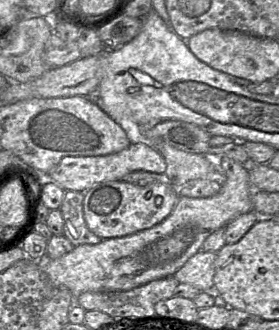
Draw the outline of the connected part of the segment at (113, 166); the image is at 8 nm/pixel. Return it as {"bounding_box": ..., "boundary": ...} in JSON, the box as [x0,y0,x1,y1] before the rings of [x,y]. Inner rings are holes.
{"bounding_box":[47,142,166,192],"boundary":[[[140,142],[131,144],[128,148],[109,155],[63,157],[60,162],[48,172],[47,179],[56,183],[65,191],[86,192],[98,183],[119,181],[128,173],[135,171],[164,174],[166,167],[164,157],[159,151]]]}

